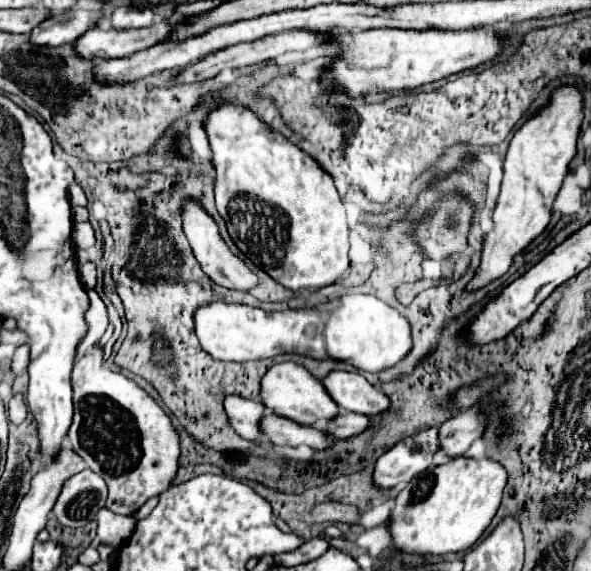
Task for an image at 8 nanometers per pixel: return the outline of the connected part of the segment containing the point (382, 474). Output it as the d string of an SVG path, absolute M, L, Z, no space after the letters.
M428 428L398 442L378 458L372 484L380 490L392 490L408 484L416 474L430 468L432 456L438 448L438 428Z

